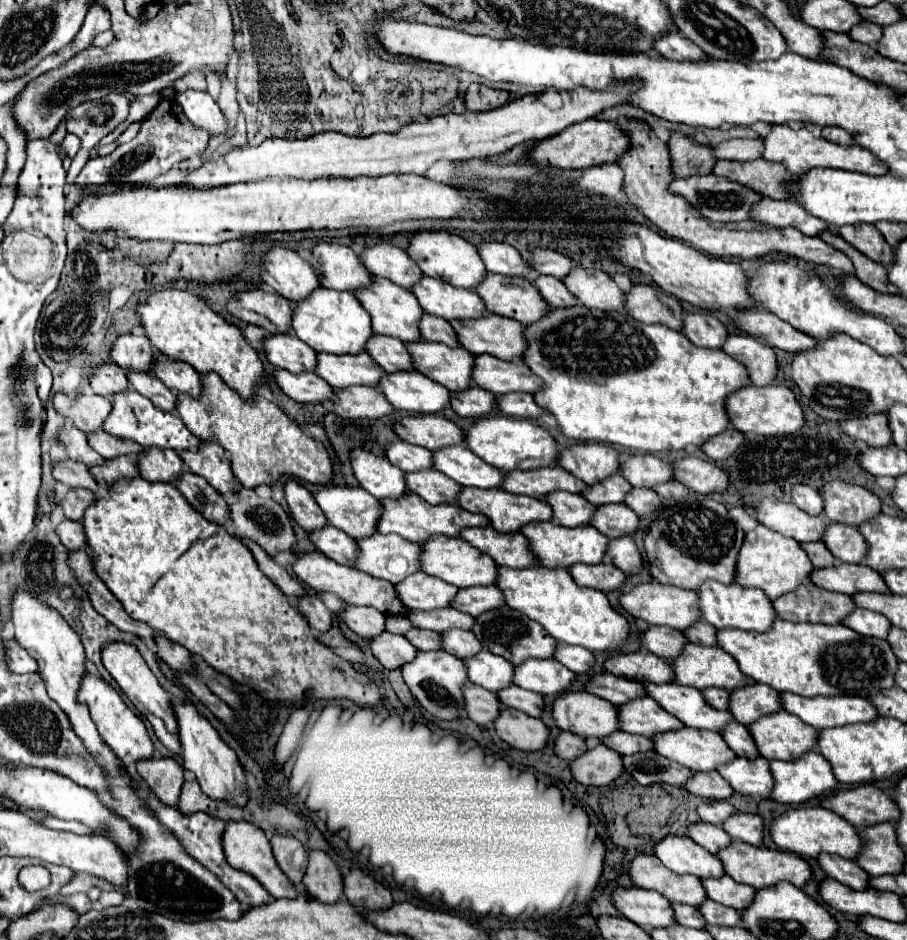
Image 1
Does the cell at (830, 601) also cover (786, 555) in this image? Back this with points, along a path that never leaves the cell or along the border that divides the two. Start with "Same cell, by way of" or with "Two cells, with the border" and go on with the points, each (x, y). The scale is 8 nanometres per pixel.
Two cells, with the border (773, 601), (775, 601), (777, 598), (780, 598), (782, 595), (793, 593), (793, 590), (796, 590), (799, 586), (801, 586), (802, 583), (810, 581)

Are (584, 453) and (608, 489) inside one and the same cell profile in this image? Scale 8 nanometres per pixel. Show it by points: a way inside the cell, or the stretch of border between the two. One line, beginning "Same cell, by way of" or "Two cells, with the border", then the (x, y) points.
Two cells, with the border (588, 486), (594, 486), (595, 484), (598, 484), (599, 482), (602, 482), (603, 480), (610, 478), (611, 476), (613, 476), (613, 474), (621, 473)

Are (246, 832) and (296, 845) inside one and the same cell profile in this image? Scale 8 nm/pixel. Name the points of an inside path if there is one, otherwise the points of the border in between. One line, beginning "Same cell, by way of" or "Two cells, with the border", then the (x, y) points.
Two cells, with the border (269, 836), (272, 851), (279, 868), (285, 873), (287, 878), (290, 878), (292, 885), (299, 888)

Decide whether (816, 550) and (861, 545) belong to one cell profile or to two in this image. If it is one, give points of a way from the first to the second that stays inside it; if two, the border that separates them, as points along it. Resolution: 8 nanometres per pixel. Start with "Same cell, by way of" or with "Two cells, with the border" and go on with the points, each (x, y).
Two cells, with the border (822, 541), (826, 544), (826, 549), (829, 549), (830, 553), (833, 553), (834, 559), (836, 559), (836, 563)

